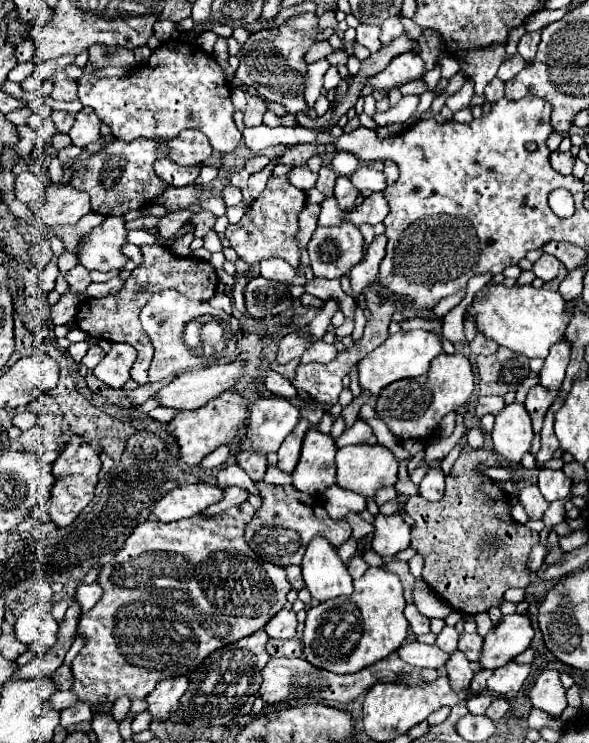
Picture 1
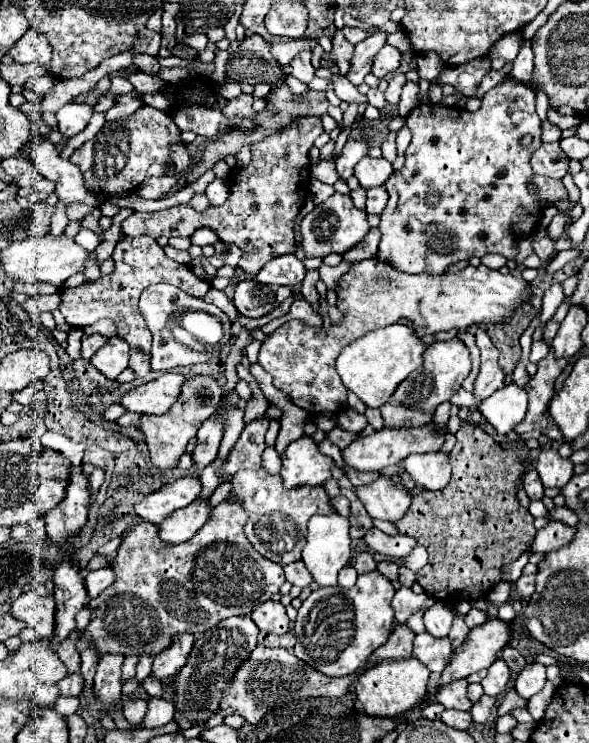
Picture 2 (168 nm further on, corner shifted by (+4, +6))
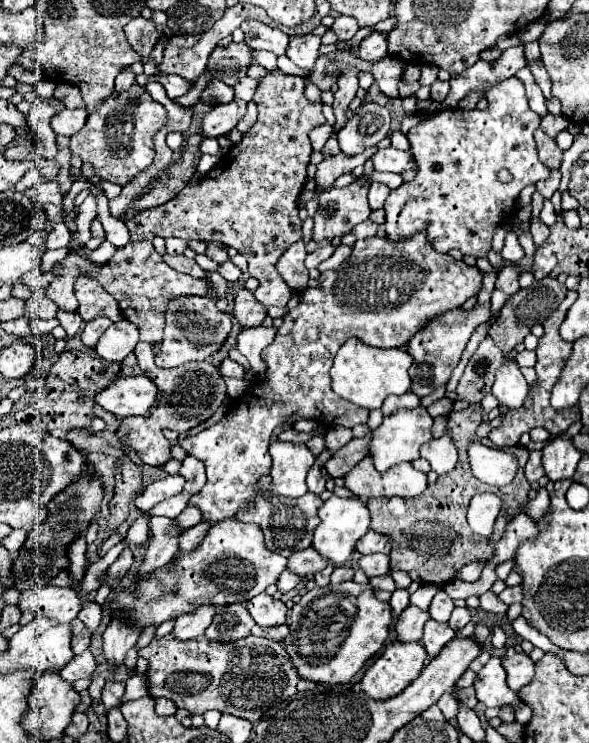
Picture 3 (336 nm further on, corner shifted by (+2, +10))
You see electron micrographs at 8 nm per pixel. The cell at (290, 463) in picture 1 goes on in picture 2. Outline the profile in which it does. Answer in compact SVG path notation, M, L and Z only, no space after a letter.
M258 363L250 367L250 373L258 381L258 385L264 391L266 399L282 411L280 433L278 433L278 439L276 439L276 445L274 445L274 449L278 451L278 455L282 455L292 441L296 441L296 439L300 439L304 435L304 425L306 425L308 413L304 409L300 409L298 405L294 405L280 389L276 389L272 385L270 373L266 373Z

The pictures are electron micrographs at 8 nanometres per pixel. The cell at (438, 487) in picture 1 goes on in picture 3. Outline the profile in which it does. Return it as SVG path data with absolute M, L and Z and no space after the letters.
M444 433L440 439L432 439L430 443L424 443L420 449L420 457L430 461L432 469L438 475L446 475L456 467L456 447L448 433Z

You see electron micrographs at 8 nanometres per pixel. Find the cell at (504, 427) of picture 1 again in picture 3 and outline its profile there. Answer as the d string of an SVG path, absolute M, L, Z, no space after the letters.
M510 351L504 355L504 363L498 369L496 381L492 385L492 393L508 409L522 407L526 393L528 393L528 383L522 377L520 367L516 363L516 351Z

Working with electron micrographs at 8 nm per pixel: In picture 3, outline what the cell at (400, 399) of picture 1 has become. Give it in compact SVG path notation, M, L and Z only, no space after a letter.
M490 301L474 305L468 311L464 311L462 307L454 307L450 311L444 311L440 317L428 321L420 331L416 331L412 335L412 339L404 347L414 359L414 365L410 367L410 377L412 377L412 391L418 393L418 397L426 397L436 387L448 383L452 369L458 365L462 351L464 351L466 343L470 341L474 329L478 325L482 325L484 321L488 321L490 317L492 317Z

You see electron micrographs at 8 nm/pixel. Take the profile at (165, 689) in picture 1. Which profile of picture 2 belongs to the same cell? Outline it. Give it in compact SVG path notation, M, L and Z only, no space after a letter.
M188 633L184 637L178 637L172 649L166 649L166 653L160 653L160 657L154 657L150 677L162 681L176 675L186 665L186 657L192 649L192 643L194 643L194 637L188 637Z

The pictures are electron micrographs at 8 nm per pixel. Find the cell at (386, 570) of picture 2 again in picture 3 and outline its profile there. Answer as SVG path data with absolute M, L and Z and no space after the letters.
M382 553L362 555L362 557L358 559L358 567L366 573L368 579L378 577L378 575L388 575L388 573L390 573L390 561L388 561L388 555L382 555Z

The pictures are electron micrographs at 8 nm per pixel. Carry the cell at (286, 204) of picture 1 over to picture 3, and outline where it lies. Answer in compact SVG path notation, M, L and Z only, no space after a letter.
M278 67L266 69L268 75L258 81L254 103L258 105L256 123L242 133L242 141L232 145L226 155L220 157L218 165L204 175L196 185L184 187L178 197L160 205L158 209L146 209L128 219L126 227L130 231L130 241L152 241L154 237L180 237L180 239L196 239L196 241L220 241L228 247L234 247L248 259L250 277L260 281L260 287L254 291L254 297L262 305L278 305L284 307L292 297L290 287L276 271L276 263L280 255L288 249L290 243L302 237L302 221L298 219L298 197L300 189L306 183L306 167L310 163L310 139L308 133L324 125L326 119L322 115L322 103L310 103L304 97L304 79L298 75L284 75Z

